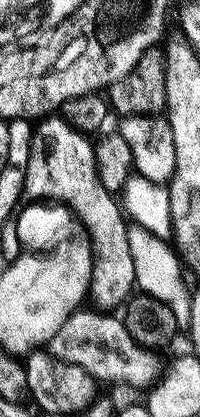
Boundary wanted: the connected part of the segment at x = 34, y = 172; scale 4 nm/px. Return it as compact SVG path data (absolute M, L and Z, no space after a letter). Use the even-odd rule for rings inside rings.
M59 117L39 120L32 132L30 157L24 174L24 195L32 201L55 201L76 214L92 239L91 298L100 299L101 308L119 308L136 287L134 257L130 257L128 240L130 223L117 196L107 191L98 177L93 140Z

